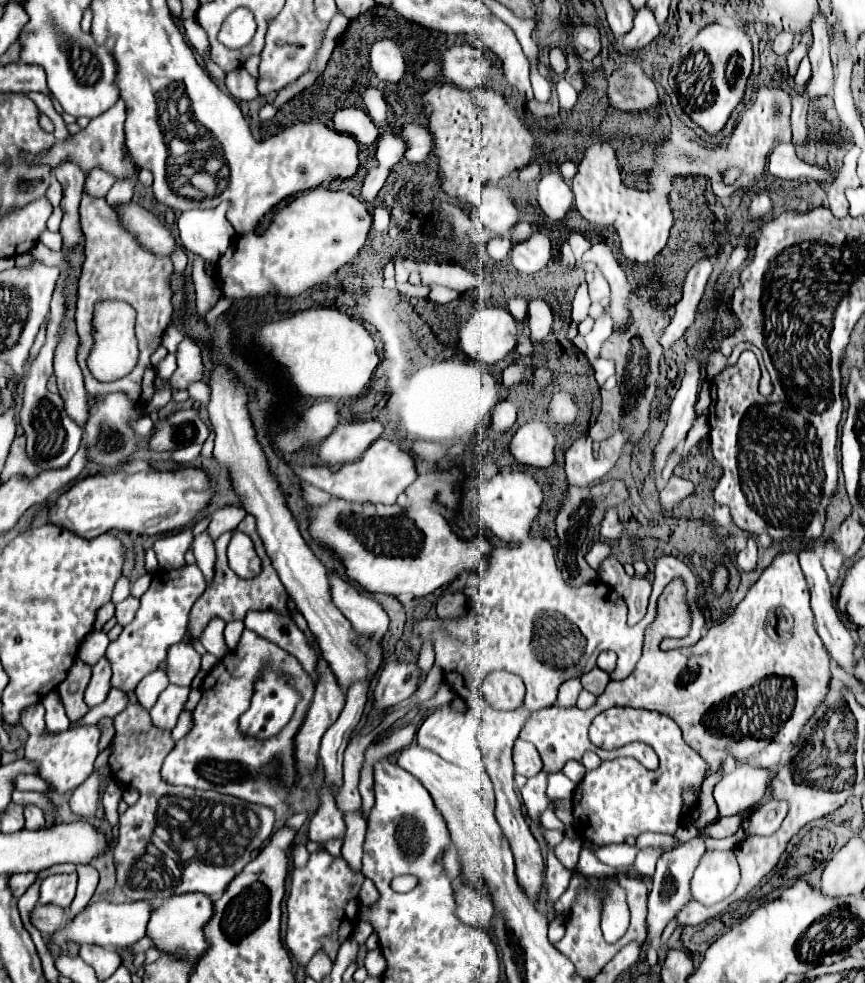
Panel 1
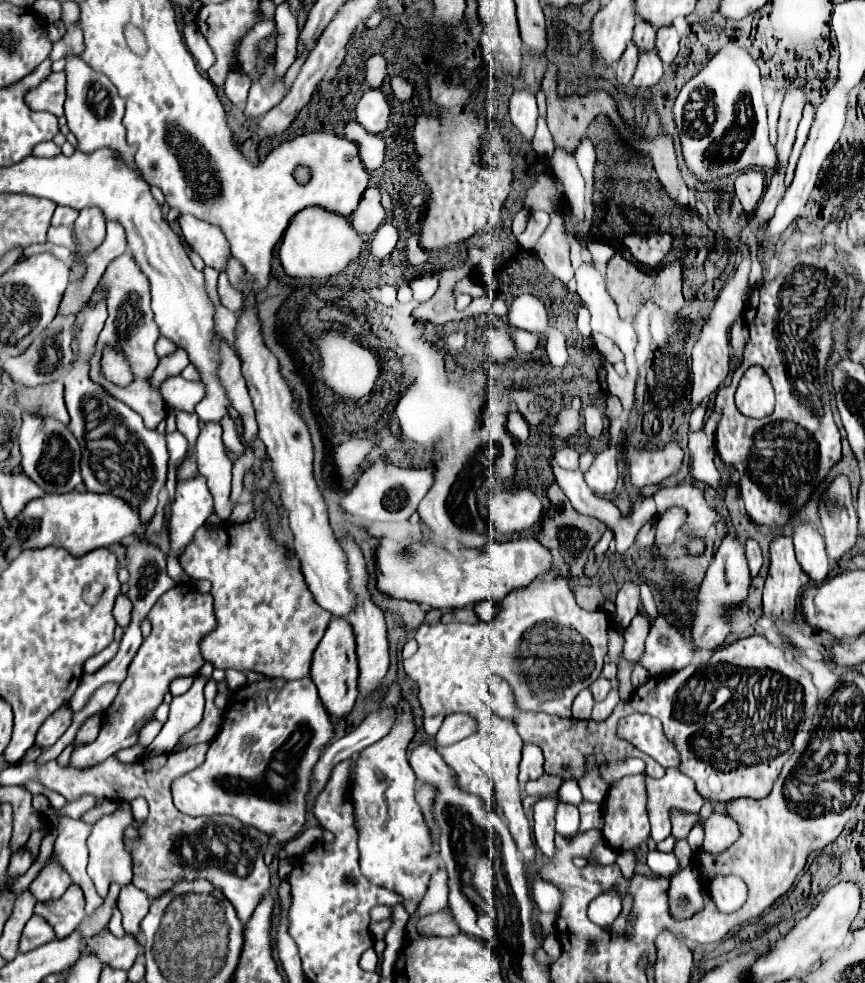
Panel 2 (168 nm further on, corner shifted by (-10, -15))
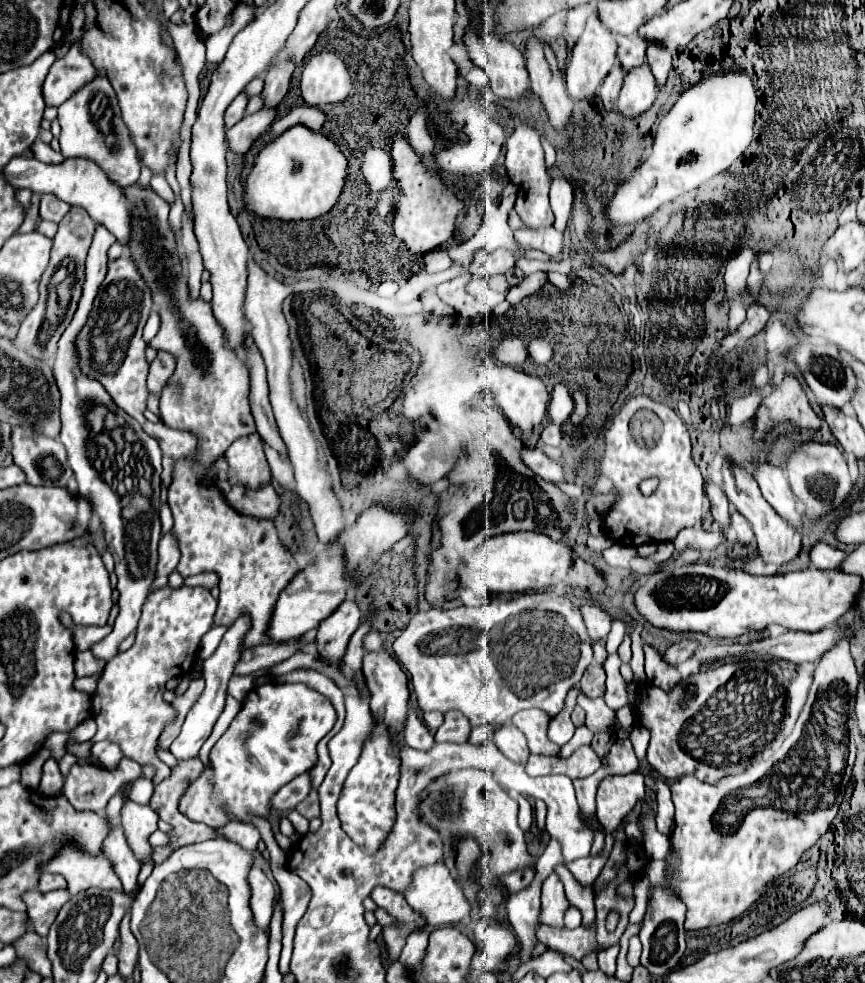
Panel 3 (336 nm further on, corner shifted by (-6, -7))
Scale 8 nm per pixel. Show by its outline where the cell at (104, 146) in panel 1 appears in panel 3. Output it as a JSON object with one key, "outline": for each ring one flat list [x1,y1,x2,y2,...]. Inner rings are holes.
{"outline":[[14,156,8,162,8,172,4,166,2,174,4,174,6,182,10,182,10,186,14,186,16,190,28,188,36,194,54,194,60,200,68,202,70,206,84,208,98,224,108,228,124,248,128,248,130,234,132,234,132,208,130,208,128,196,126,196,124,188,120,184,114,184,94,160,66,158,60,164,46,164,34,156,30,156,30,158]]}

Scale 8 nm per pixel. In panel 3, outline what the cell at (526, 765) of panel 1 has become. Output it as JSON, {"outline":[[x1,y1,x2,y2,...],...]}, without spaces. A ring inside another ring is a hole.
{"outline":[[512,724,498,728,492,736,492,742,508,760,522,764,522,766,528,762,530,750,528,750,526,736,522,736,522,732,518,732,518,728,514,728]]}

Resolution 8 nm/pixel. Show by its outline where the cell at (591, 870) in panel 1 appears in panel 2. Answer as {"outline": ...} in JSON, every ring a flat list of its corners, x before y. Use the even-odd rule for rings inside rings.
{"outline":[[534,880,534,882,532,882,532,900,534,900,534,904,536,904,542,912,558,914,562,894,560,894,560,890,558,890,554,884,544,882,544,880]]}

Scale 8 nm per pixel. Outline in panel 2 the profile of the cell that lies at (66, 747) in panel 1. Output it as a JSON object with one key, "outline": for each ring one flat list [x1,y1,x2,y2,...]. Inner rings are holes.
{"outline":[[178,584,160,596,160,600,148,614,148,620,152,624,152,634,142,642,138,654,128,666,126,680,120,684,120,690,110,708,104,712,102,732,94,742,78,746,72,752,72,766,86,768,106,760,118,750,138,744,138,734,142,726,154,718,154,712,162,704,170,682,180,676,196,676,200,666,204,664,204,658,200,654,200,642,216,626,210,594,200,594,190,586],[106,722,110,726,106,726]]}

